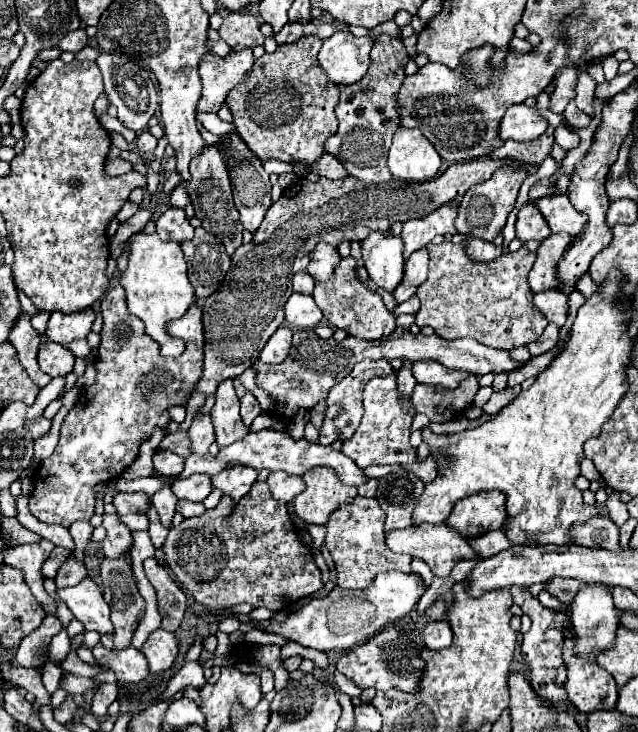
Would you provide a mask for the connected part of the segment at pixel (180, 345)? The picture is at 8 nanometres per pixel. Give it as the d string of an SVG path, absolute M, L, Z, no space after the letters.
M133 234L129 266L123 272L119 284L127 294L127 308L133 316L143 320L145 334L151 336L163 356L179 356L185 352L185 342L181 338L171 338L167 334L167 322L181 318L195 304L195 288L187 278L187 262L183 258L181 246L175 242L163 242L157 234Z

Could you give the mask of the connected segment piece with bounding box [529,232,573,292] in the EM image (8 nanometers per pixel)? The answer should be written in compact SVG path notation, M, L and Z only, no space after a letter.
M565 232L551 234L541 242L541 248L537 250L535 266L529 274L529 286L533 292L543 290L557 290L561 282L557 280L557 262L563 256L563 252L571 246L573 238Z

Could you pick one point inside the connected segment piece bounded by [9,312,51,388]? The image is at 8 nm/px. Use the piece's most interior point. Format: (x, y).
(24, 337)

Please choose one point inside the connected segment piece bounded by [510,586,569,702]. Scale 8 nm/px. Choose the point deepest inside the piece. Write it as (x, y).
(542, 645)

